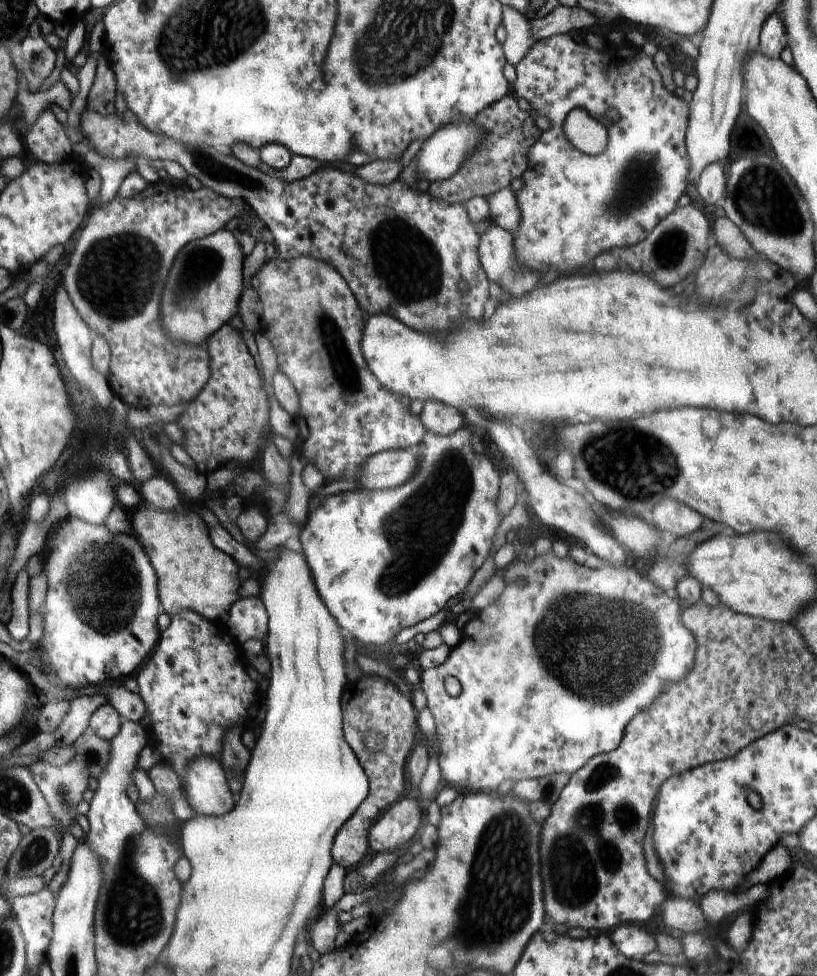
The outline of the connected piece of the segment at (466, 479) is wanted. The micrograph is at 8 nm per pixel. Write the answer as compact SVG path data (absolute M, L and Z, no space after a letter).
M460 430L460 434L454 436L438 436L427 432L424 434L424 441L418 446L418 454L420 454L420 470L414 478L410 478L406 484L402 484L398 490L363 490L354 489L352 491L342 491L334 496L326 496L320 502L320 508L316 508L310 516L307 516L307 523L303 526L299 540L302 544L302 552L304 558L308 558L308 566L312 566L312 578L316 578L316 586L320 586L320 598L324 598L324 602L328 602L328 610L332 610L332 614L336 614L336 622L340 622L340 626L348 632L354 634L356 640L360 640L364 644L388 644L390 640L396 638L396 634L402 628L409 628L418 624L420 620L426 620L434 614L438 614L442 610L442 606L458 596L472 580L472 576L476 574L476 570L484 564L486 554L490 554L490 546L496 534L496 526L498 522L506 516L500 510L500 490L498 490L498 474L492 468L490 460L486 456L478 456L474 454L470 444L470 434L466 430Z

